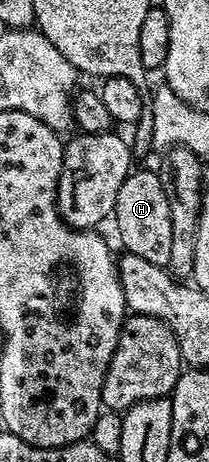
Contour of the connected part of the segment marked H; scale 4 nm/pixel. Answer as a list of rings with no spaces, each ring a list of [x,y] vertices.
[[[132,169],[117,192],[117,204],[113,223],[119,229],[122,249],[133,256],[142,256],[149,264],[166,268],[169,264],[169,243],[172,241],[172,221],[170,219],[169,196],[154,169]]]

